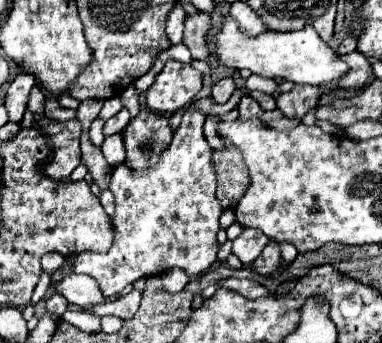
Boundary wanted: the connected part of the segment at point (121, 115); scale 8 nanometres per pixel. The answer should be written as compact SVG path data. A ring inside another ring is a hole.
M124 108L124 110L120 110L116 116L112 116L110 120L106 120L106 124L104 124L104 136L122 132L128 122L130 122L130 114L128 114L128 110Z

